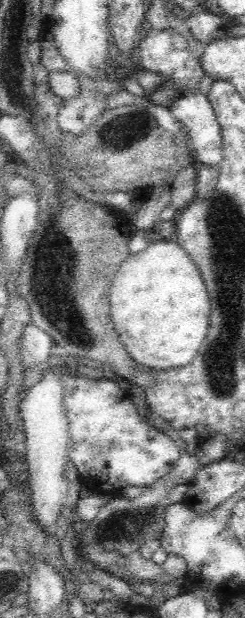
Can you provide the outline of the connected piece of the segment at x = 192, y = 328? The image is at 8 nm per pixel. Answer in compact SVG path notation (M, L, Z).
M160 240L121 264L109 292L110 315L122 344L138 366L168 370L186 366L198 354L210 326L210 299L191 256L172 240Z

